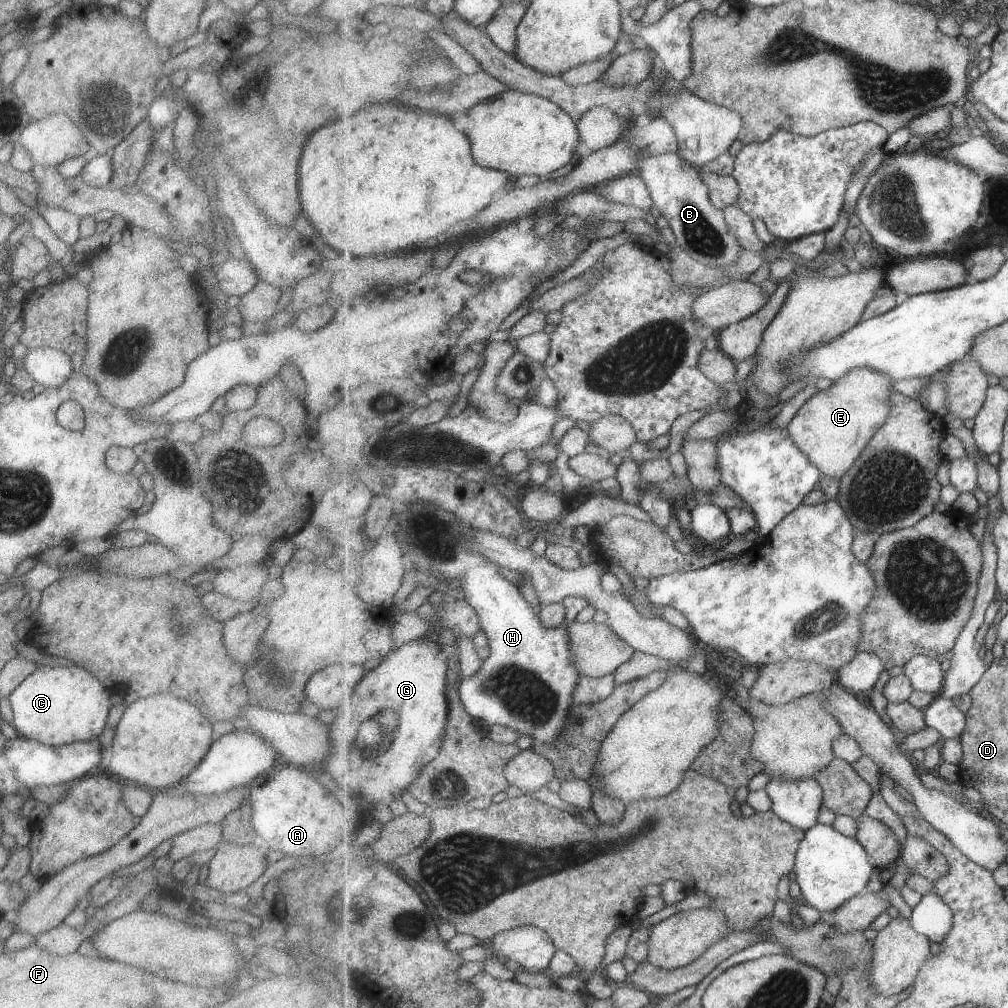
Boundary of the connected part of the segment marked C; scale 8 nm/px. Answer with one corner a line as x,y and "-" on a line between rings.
37,666
7,695
12,712
11,724
26,739
52,747
89,742
99,738
105,728
110,694
109,687
84,668

